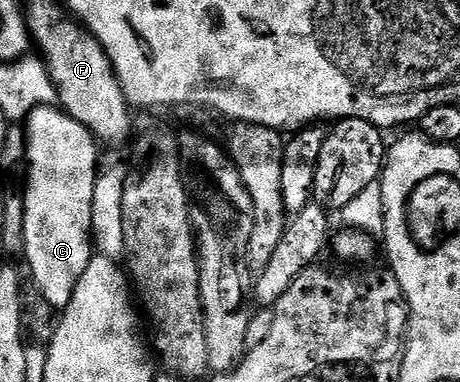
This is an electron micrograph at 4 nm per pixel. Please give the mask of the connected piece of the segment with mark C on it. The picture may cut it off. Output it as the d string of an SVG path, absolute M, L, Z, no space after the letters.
M59 106L36 107L29 112L26 118L26 138L28 141L28 154L26 168L28 167L28 188L24 191L24 251L28 254L28 267L32 270L32 279L40 290L39 298L47 302L53 309L63 309L74 297L74 289L86 273L86 265L92 260L94 244L92 242L92 202L94 201L94 185L98 170L98 155L96 159L97 140L78 121L74 121Z

